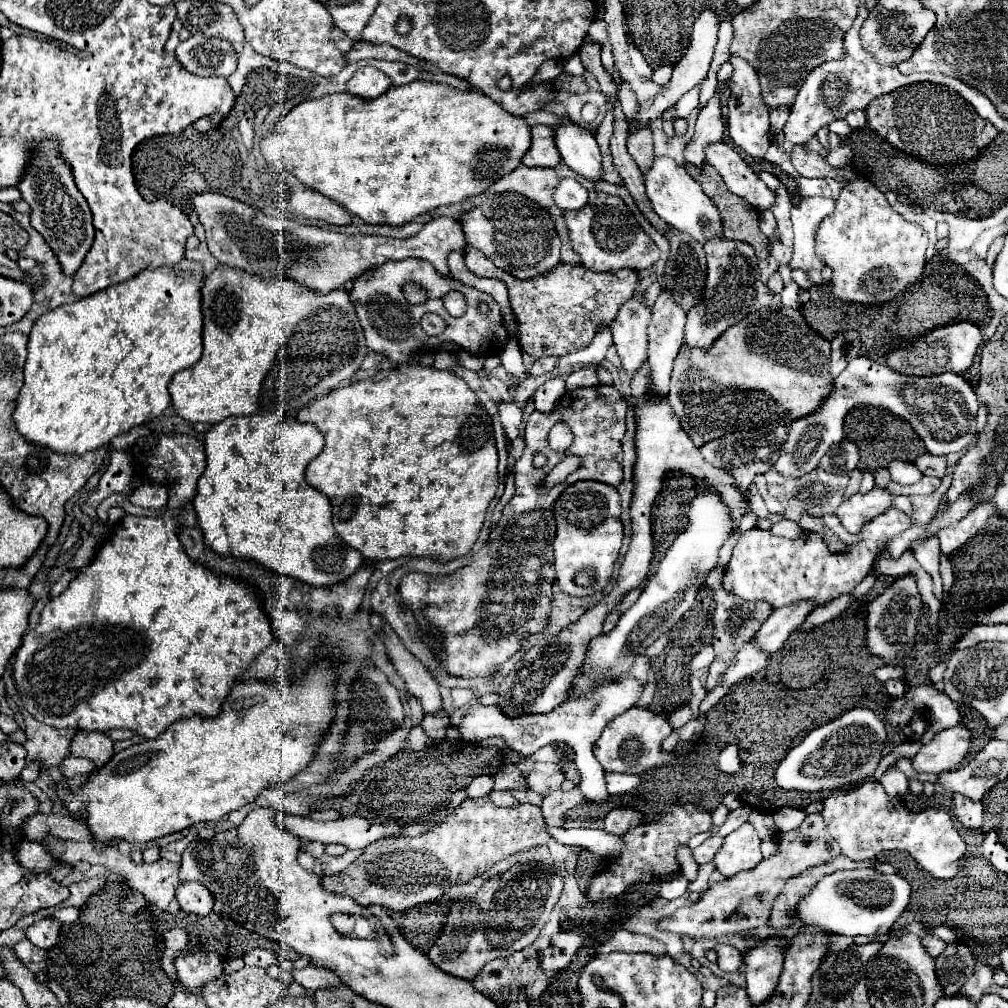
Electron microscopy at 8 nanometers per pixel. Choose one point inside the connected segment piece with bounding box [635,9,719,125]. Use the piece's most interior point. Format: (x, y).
(693, 66)

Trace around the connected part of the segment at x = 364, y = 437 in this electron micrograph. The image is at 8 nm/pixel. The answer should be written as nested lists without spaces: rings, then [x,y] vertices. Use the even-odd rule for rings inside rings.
[[[407,363],[407,365],[401,365],[401,367],[391,369],[391,371],[389,369],[379,371],[371,379],[357,381],[353,385],[339,387],[339,389],[331,391],[329,395],[317,399],[309,407],[303,407],[297,413],[297,421],[313,423],[323,433],[323,437],[327,441],[321,455],[315,457],[309,463],[309,467],[305,471],[305,479],[311,487],[315,487],[317,491],[325,493],[331,499],[333,525],[335,525],[339,537],[351,549],[359,551],[365,561],[379,563],[379,561],[385,561],[385,559],[399,559],[399,557],[427,557],[427,559],[433,559],[433,561],[439,561],[439,563],[447,563],[447,561],[453,561],[453,559],[461,559],[463,555],[467,555],[471,551],[471,547],[475,545],[475,541],[479,537],[479,531],[483,527],[485,511],[487,511],[491,499],[495,497],[495,489],[497,489],[497,449],[495,449],[493,425],[491,425],[489,415],[481,407],[475,391],[471,391],[459,375],[455,375],[453,371],[439,371],[435,367],[423,367],[423,365],[417,365],[417,363]]]

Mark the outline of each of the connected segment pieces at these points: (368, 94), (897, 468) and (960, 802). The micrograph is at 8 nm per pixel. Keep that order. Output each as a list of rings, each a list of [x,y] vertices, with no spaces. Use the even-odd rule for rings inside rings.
[[[361,67],[349,79],[347,91],[361,99],[375,99],[381,93],[385,93],[391,85],[393,85],[391,79],[383,71],[379,71],[375,67]]]
[[[893,461],[889,465],[889,471],[891,471],[891,479],[897,483],[903,483],[903,485],[909,485],[909,483],[915,483],[921,479],[921,473],[917,471],[917,467],[913,463]]]
[[[955,795],[953,799],[953,815],[971,829],[979,829],[983,823],[983,803],[981,801],[971,801],[963,795]]]

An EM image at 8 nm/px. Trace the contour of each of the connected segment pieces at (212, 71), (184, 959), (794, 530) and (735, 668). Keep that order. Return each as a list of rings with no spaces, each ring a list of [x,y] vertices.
[[[189,37],[179,43],[175,57],[197,77],[229,77],[237,71],[233,45],[217,37]]]
[[[201,951],[201,953],[179,953],[175,957],[175,967],[181,983],[199,995],[199,989],[207,983],[217,979],[223,973],[223,963],[219,955],[213,955],[213,951]]]
[[[781,519],[779,523],[775,523],[771,527],[771,533],[773,535],[779,535],[779,537],[785,537],[785,539],[797,539],[799,537],[799,525],[795,521]]]
[[[747,643],[739,649],[739,653],[735,655],[735,659],[727,667],[727,671],[719,677],[719,685],[721,687],[731,687],[737,681],[757,673],[765,665],[767,665],[767,657],[753,643]]]

